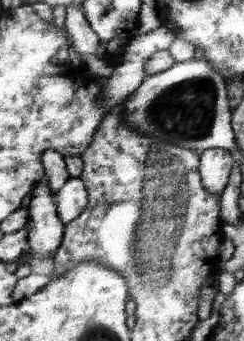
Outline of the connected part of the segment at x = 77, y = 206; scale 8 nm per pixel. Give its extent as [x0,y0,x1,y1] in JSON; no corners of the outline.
[55,177,88,223]

